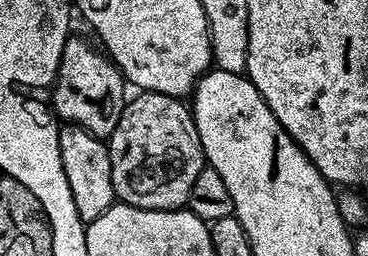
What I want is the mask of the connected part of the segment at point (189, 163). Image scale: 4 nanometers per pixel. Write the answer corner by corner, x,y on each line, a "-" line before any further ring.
142,91
131,98
122,111
116,129
108,136
110,164
112,165
112,185
114,194
130,207
143,207
149,211
172,211
186,202
192,185
204,166
204,156
200,145
200,133
196,133
194,113
186,107
181,98
155,91

